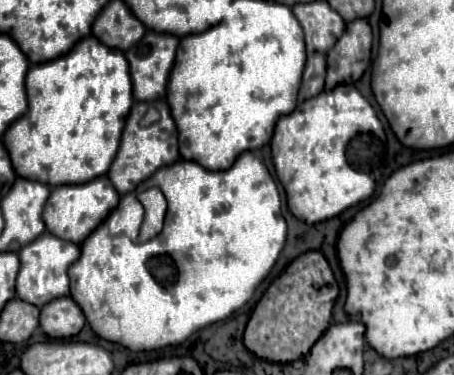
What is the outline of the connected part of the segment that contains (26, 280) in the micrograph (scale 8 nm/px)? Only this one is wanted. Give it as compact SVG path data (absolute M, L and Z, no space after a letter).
M45 231L41 237L31 241L31 245L25 245L19 251L19 277L17 277L17 297L23 301L31 301L31 305L47 305L49 301L57 297L69 295L69 277L67 269L73 261L79 259L79 245L71 241L63 241L49 231Z

